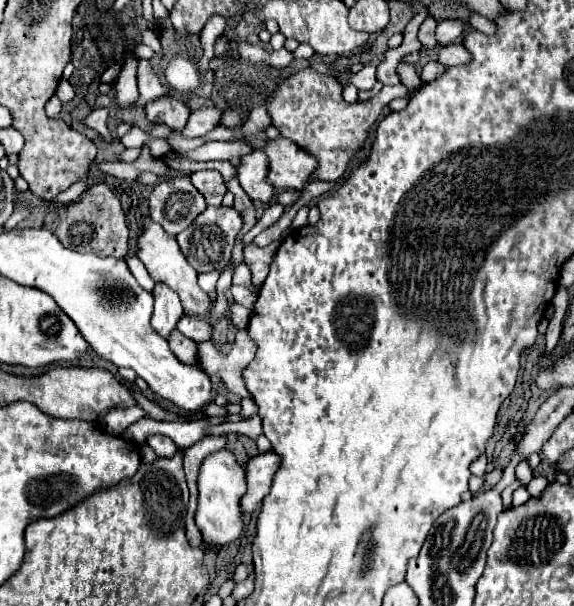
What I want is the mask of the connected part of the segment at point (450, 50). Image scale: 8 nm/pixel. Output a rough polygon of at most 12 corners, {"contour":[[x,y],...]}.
{"contour":[[461,42],[441,48],[445,66],[469,64],[471,54]]}

